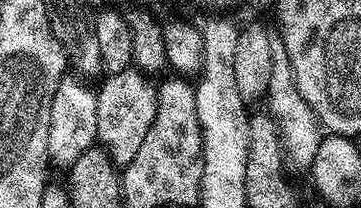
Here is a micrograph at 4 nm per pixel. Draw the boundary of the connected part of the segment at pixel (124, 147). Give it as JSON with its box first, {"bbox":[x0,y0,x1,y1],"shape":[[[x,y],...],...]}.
{"bbox":[96,69,158,169],"shape":[[[127,69],[115,75],[107,74],[105,78],[102,88],[96,91],[97,142],[115,168],[121,169],[129,165],[132,157],[136,157],[144,136],[148,134],[148,125],[152,125],[156,117],[158,92],[155,84],[137,69]]]}

